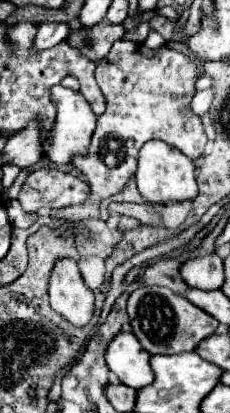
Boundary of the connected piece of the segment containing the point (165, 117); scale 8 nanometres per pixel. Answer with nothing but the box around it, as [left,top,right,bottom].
[75,39,205,199]

